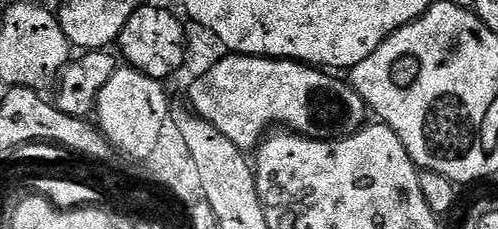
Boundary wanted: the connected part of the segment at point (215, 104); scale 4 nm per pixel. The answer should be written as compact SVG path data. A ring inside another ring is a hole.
M227 55L206 75L195 77L189 82L188 105L198 116L212 123L212 127L216 127L220 135L228 135L228 139L232 139L232 143L236 143L236 147L243 151L257 150L275 126L285 127L300 137L312 137L315 141L339 141L341 137L351 137L362 130L368 121L368 110L364 99L350 86L349 80L342 78L341 81L338 77L341 76L331 75L321 68L311 67L300 61Z

